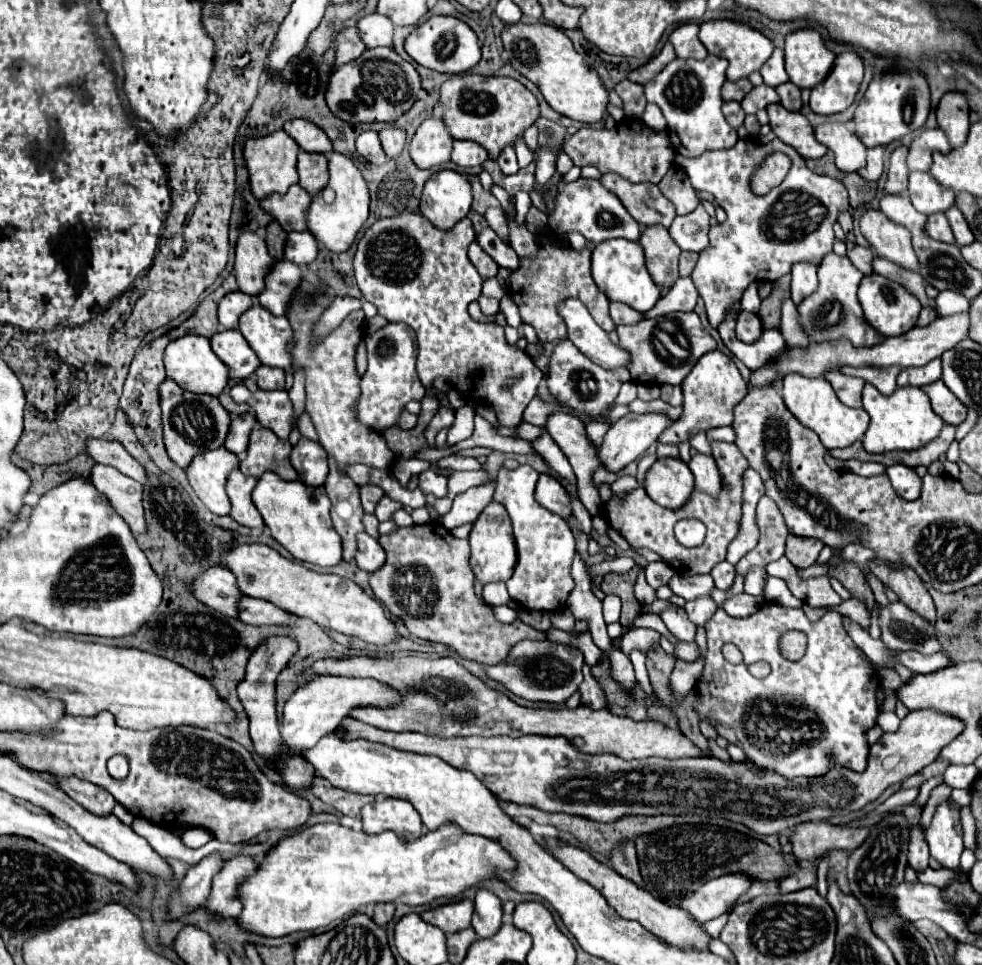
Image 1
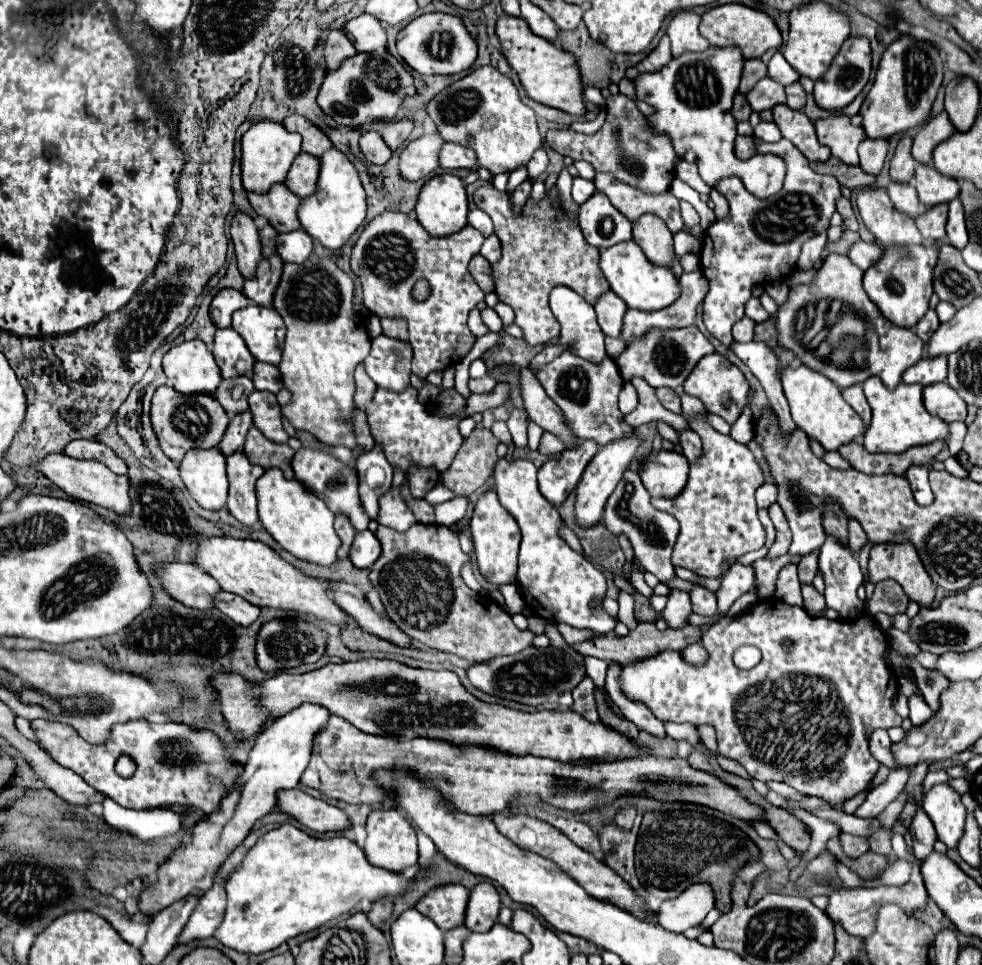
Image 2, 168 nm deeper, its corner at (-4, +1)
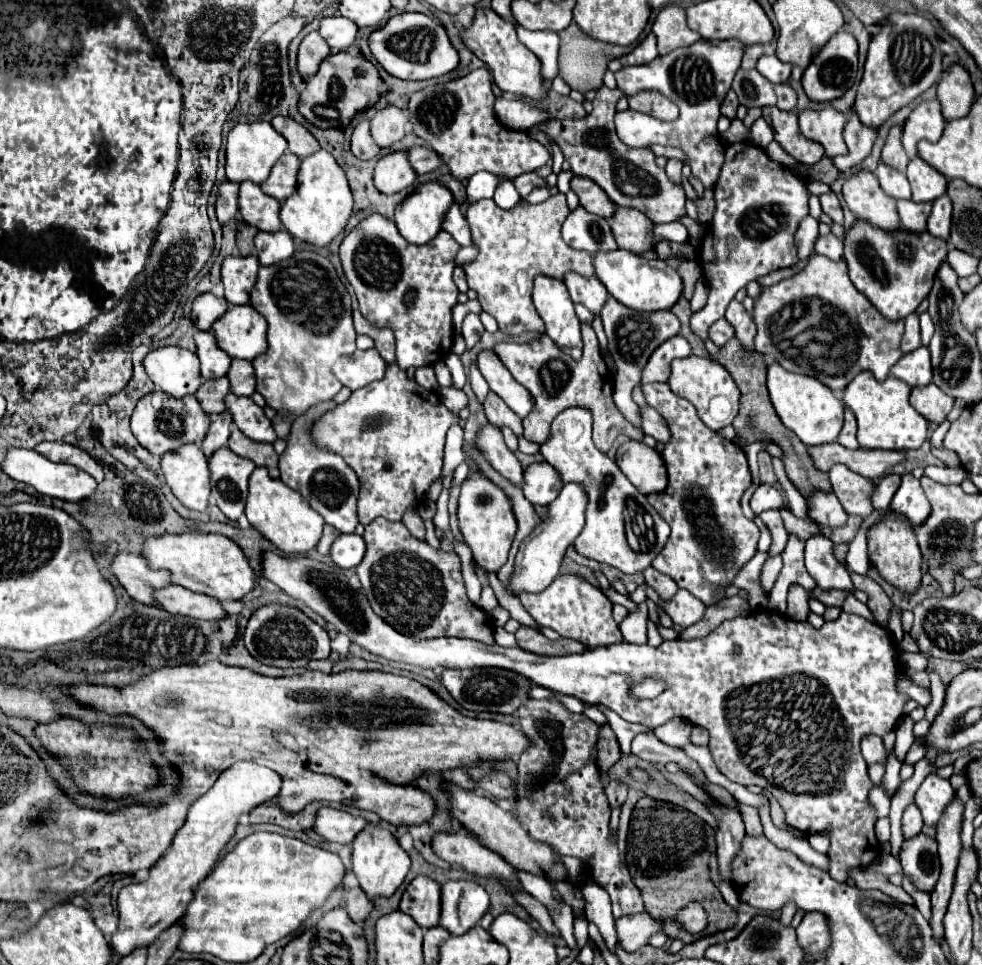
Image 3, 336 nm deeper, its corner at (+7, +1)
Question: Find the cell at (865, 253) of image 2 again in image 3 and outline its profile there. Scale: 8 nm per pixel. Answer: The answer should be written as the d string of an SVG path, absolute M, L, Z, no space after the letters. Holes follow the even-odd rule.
M833 234L827 236L819 236L815 242L815 252L823 254L831 260L843 260L843 252L845 252L845 242L841 238L835 238Z

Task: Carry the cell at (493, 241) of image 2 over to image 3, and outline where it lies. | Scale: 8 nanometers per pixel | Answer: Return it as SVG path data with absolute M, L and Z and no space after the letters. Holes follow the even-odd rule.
M475 246L461 248L461 250L457 252L457 264L459 264L459 266L463 266L463 264L467 264L467 262L475 260L475 258L477 258L477 254L479 254L479 250L477 250Z

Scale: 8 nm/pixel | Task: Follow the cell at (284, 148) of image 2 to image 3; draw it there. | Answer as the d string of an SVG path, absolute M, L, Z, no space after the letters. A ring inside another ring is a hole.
M257 122L257 124L235 124L233 130L227 136L227 178L233 182L251 180L255 184L263 184L273 168L273 164L287 152L285 138L277 134L277 130L269 122Z

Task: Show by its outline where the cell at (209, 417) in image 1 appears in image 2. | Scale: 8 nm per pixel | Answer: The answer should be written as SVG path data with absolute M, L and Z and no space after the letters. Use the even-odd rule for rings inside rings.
M160 386L154 392L152 398L152 410L150 410L150 422L152 430L160 442L162 452L170 458L180 462L184 454L190 448L214 448L222 440L226 428L228 428L228 414L220 404L216 404L216 398L210 394L180 394L174 388Z

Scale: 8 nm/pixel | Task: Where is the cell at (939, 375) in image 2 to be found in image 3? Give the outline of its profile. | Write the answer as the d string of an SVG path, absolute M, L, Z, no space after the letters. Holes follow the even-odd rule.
M925 346L917 348L915 352L905 354L893 368L891 376L907 382L909 386L927 386L933 378L931 356Z

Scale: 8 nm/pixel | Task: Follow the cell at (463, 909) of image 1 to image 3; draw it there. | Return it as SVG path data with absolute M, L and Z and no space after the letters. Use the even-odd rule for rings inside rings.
M417 876L403 892L401 906L405 914L413 916L413 920L423 928L429 930L439 924L441 918L441 884L427 878Z

